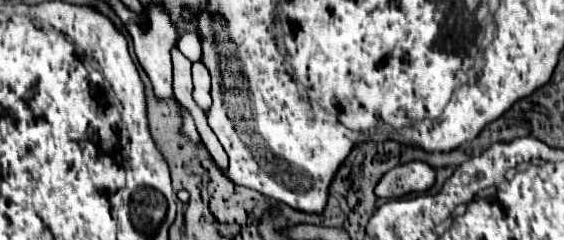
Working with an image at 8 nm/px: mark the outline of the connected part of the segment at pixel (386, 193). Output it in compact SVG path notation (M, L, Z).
M407 162L393 168L377 184L375 194L379 198L401 198L411 192L425 192L435 184L435 170L425 162Z

